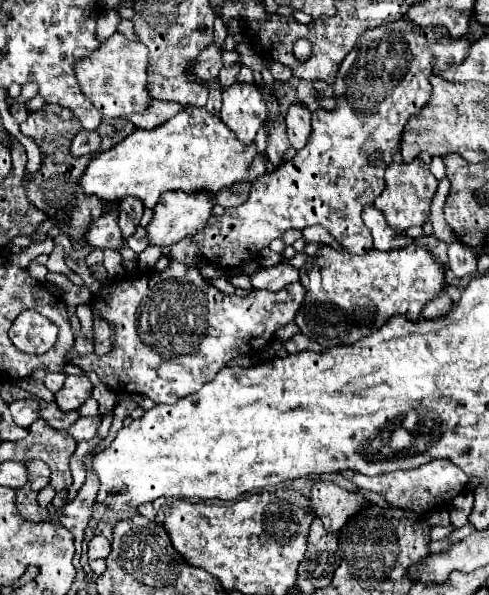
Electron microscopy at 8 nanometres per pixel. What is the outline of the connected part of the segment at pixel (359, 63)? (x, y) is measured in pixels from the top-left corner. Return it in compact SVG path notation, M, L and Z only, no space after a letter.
M406 20L366 30L356 42L354 50L344 58L336 76L336 84L348 84L348 92L338 94L336 108L332 112L318 110L312 114L312 134L306 148L298 150L292 160L280 164L278 170L254 180L250 198L242 206L226 208L226 214L212 216L202 232L170 246L170 260L192 266L198 258L203 258L224 269L237 268L241 266L240 262L248 258L254 260L262 248L266 248L274 238L280 238L286 230L304 230L306 226L314 224L328 228L328 232L342 244L346 252L366 256L366 252L372 250L372 236L360 214L374 202L376 196L382 194L384 170L390 166L394 154L400 148L400 136L406 120L416 116L424 108L426 100L430 100L428 76L432 74L434 60L442 58L442 54L446 58L450 52L464 52L466 56L468 46L470 42L466 42L466 38L452 40L446 28L442 28L440 34L438 26L428 26L422 30L420 26Z

